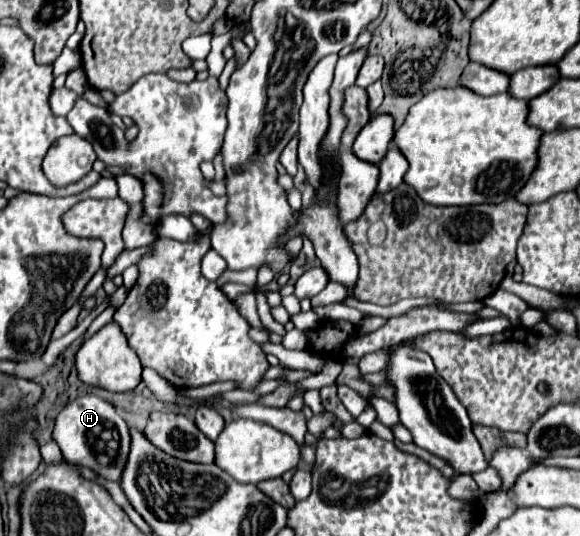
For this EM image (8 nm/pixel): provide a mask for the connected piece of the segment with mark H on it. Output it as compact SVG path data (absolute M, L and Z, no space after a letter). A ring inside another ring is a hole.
M97 396L75 398L73 402L69 402L69 406L65 406L59 412L55 420L53 440L61 448L67 462L73 462L75 466L87 466L99 478L121 484L121 476L131 450L131 434L125 420L117 414L113 404Z

